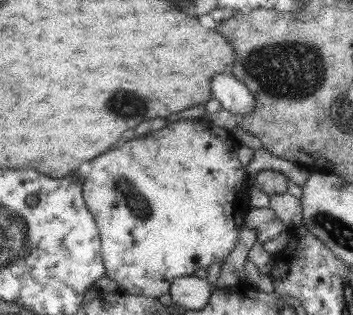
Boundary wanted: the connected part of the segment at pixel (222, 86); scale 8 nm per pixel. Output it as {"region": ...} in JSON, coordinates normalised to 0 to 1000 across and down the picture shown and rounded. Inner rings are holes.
{"region":[[[620,229],[598,248],[598,311],[620,321],[623,343],[680,368],[717,349],[722,314],[705,279],[663,238],[646,229]]]}

